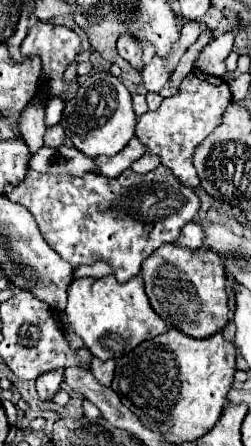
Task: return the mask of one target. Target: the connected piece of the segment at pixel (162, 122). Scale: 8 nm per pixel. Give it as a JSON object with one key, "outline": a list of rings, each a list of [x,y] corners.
{"outline":[[[192,70],[180,84],[178,92],[170,98],[164,98],[156,112],[146,112],[138,118],[136,136],[148,146],[150,154],[160,156],[162,166],[170,168],[176,178],[190,188],[198,186],[198,174],[192,164],[192,154],[200,142],[222,122],[226,106],[232,102],[232,92],[226,80],[208,76],[200,70]]]}

